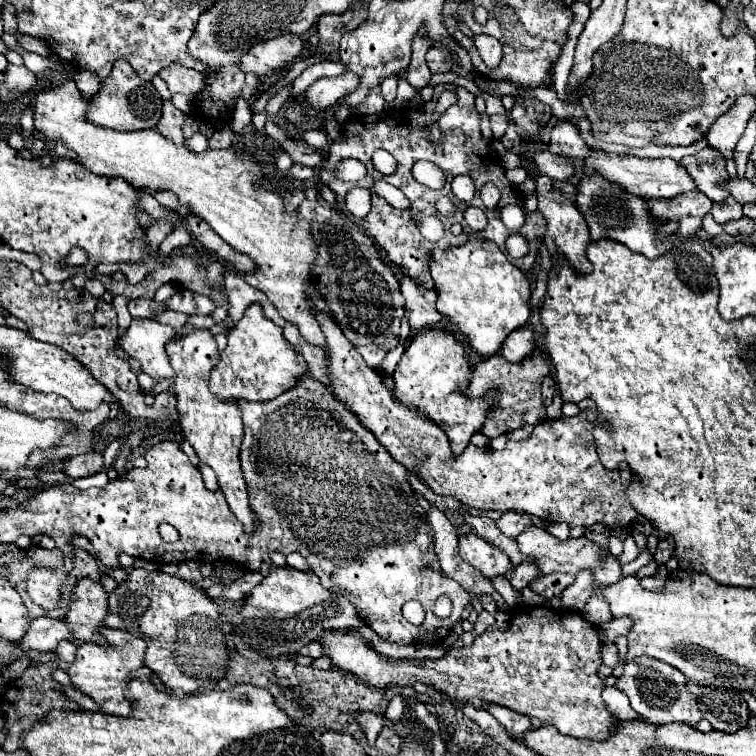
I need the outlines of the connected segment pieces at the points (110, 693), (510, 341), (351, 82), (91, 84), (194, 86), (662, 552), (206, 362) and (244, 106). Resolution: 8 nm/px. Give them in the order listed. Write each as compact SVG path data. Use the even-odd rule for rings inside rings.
M103 628L101 634L109 640L109 646L99 646L99 644L81 644L77 648L77 660L69 666L69 676L73 684L91 696L105 714L117 714L117 716L127 716L129 712L129 702L125 700L125 684L131 680L131 674L137 672L143 666L143 656L147 648L147 640L125 630L113 630L113 628Z
M531 324L513 330L513 334L503 342L499 354L509 362L521 362L527 356L533 356L535 350L535 330Z
M343 72L335 78L319 78L315 80L309 90L303 94L305 108L323 110L329 108L329 104L335 104L343 96L351 94L359 84L359 78L353 72Z
M75 72L73 80L75 80L77 88L81 90L81 94L83 94L85 98L97 94L97 90L99 90L99 86L101 86L101 80L95 78L95 76L89 74L89 72Z
M169 64L159 72L159 76L167 82L171 94L185 94L196 97L205 88L205 76L193 68L185 68L183 64Z
M665 536L663 540L659 540L657 544L657 550L653 554L653 560L657 564L667 564L667 560L673 556L675 552L675 544L673 544L673 536Z
M195 328L193 332L173 338L167 344L167 354L175 370L173 392L177 398L177 414L179 414L179 426L183 430L183 436L191 442L199 460L215 470L219 488L225 494L231 512L243 524L245 532L253 532L255 516L249 510L247 484L243 480L243 472L239 466L239 446L243 440L241 414L237 404L229 404L229 400L217 400L217 396L209 392L209 384L207 384L209 372L219 360L219 348L215 336L207 328Z
M239 98L238 105L236 105L235 111L233 112L233 121L231 128L235 133L240 133L245 126L251 123L252 113L249 104Z

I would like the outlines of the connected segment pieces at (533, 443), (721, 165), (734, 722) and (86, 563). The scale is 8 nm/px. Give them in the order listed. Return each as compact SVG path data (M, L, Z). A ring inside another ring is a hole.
M317 312L317 320L321 324L321 330L327 336L327 348L329 348L329 360L331 360L331 378L333 386L331 392L345 402L345 406L359 416L359 420L381 440L381 444L387 448L387 452L401 462L407 470L417 470L427 486L433 488L433 492L441 496L453 496L457 498L463 506L469 508L479 508L479 510L521 510L531 516L549 520L549 522L567 522L569 526L593 526L595 522L601 522L609 528L629 528L639 514L635 508L629 504L625 490L633 482L629 472L611 472L605 470L605 466L599 460L597 454L597 444L593 438L593 428L601 426L599 420L587 420L587 412L581 410L573 418L557 418L557 420L541 420L541 424L535 426L533 434L525 440L507 440L507 446L503 452L487 448L481 450L473 444L469 444L460 456L453 456L453 450L449 448L449 438L433 420L427 416L421 416L415 408L405 408L399 400L395 400L393 392L383 384L381 372L373 370L367 366L367 362L361 358L361 354L355 350L355 346L345 338L341 328L323 312Z
M705 148L695 156L685 156L681 160L681 166L687 168L697 188L707 198L711 198L713 202L723 202L729 198L729 192L725 192L725 188L721 186L723 182L729 182L725 160L721 160L713 148Z
M687 684L689 692L697 698L697 706L705 720L715 730L733 732L737 728L745 728L747 720L751 718L751 712L735 688L725 686L709 686L709 684Z
M77 548L75 552L75 574L77 578L93 578L93 580L101 580L101 566L99 566L99 560L95 556L91 556L89 552Z

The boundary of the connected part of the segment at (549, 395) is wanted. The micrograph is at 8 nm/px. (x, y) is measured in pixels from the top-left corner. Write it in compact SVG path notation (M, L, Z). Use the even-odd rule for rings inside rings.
M547 376L547 378L543 380L543 384L541 384L541 394L543 394L543 404L545 404L545 406L549 406L549 404L551 404L555 390L557 390L555 380L553 380L551 376Z

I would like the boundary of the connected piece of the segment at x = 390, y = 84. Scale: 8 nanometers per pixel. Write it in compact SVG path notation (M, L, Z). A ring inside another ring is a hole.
M387 76L381 84L381 94L383 96L391 96L391 100L395 100L397 94L397 76Z

